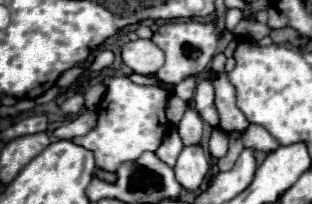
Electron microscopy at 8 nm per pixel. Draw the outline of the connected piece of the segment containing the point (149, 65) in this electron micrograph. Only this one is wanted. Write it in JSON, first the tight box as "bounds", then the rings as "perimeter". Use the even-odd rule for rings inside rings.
{"bounds":[122,40,164,74],"perimeter":[[[134,40],[122,46],[122,62],[138,74],[156,74],[164,64],[164,54],[152,40]]]}

